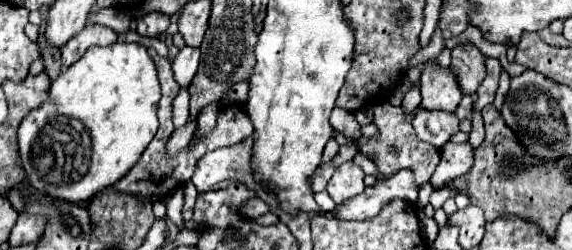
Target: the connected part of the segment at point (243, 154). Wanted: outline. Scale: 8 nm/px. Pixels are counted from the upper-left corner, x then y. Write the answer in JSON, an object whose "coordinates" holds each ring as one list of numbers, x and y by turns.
{"coordinates":[[251,137,241,145,205,153,197,161,195,173,191,177,195,189,199,193,205,193,211,189,223,189,233,181,245,181,245,185,257,193,257,185,253,185,253,179,249,177,249,145]]}

